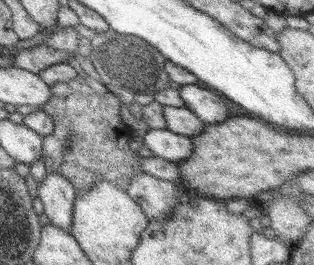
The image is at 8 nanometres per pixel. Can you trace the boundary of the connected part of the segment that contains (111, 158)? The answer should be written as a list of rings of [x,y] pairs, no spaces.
[[[78,76],[69,82],[57,83],[50,88],[51,99],[43,105],[43,112],[48,114],[54,122],[53,132],[42,137],[42,158],[47,173],[57,173],[74,184],[77,194],[83,194],[93,188],[98,180],[106,180],[120,190],[126,191],[131,179],[141,174],[139,168],[140,156],[129,147],[129,140],[135,134],[121,119],[121,102],[109,91],[103,95],[97,94],[87,84],[86,80]]]

